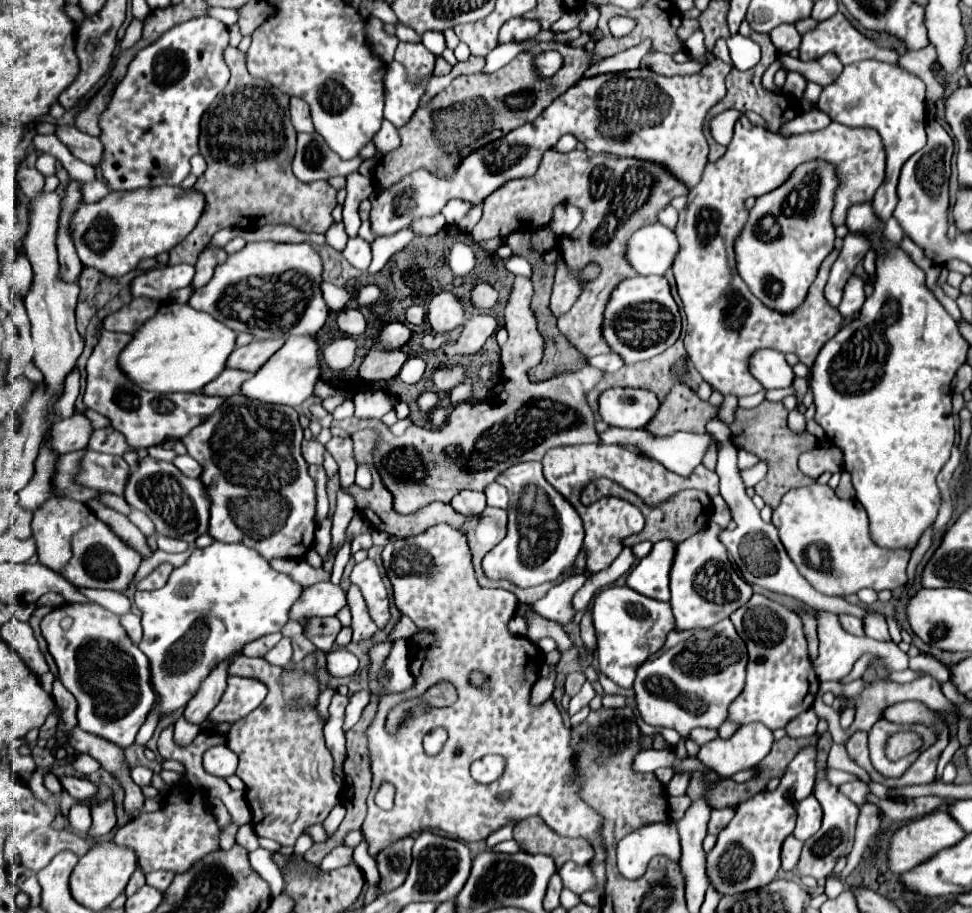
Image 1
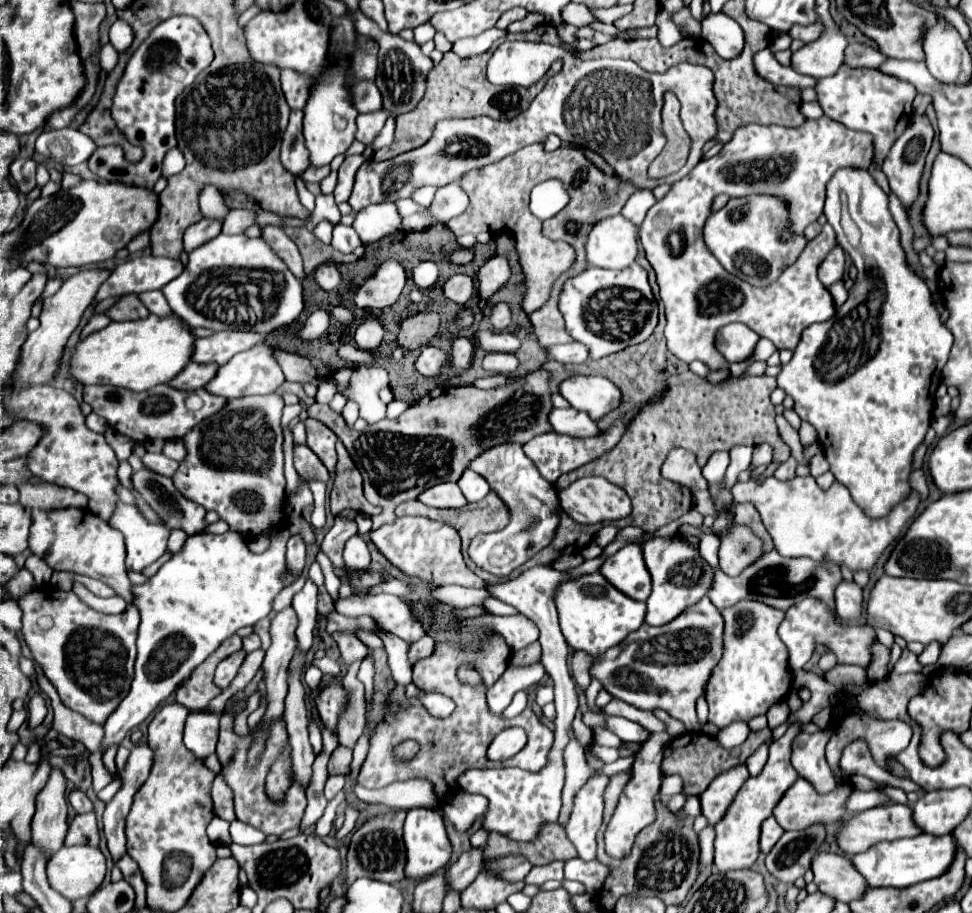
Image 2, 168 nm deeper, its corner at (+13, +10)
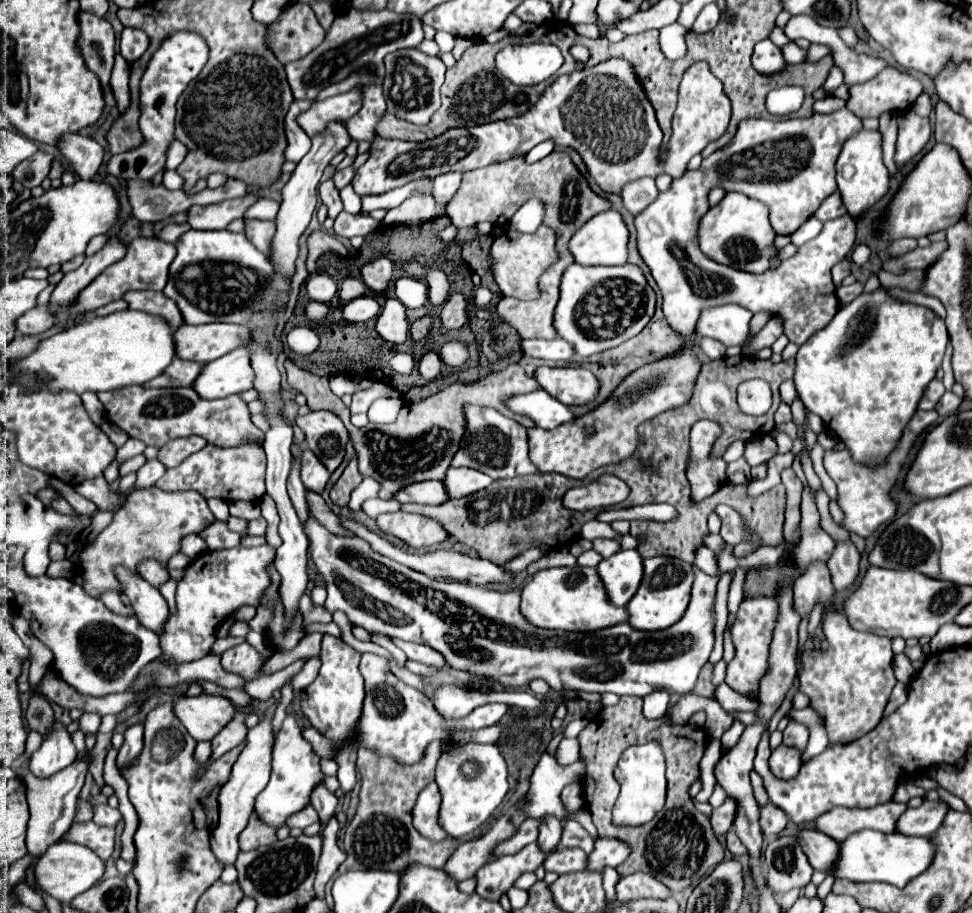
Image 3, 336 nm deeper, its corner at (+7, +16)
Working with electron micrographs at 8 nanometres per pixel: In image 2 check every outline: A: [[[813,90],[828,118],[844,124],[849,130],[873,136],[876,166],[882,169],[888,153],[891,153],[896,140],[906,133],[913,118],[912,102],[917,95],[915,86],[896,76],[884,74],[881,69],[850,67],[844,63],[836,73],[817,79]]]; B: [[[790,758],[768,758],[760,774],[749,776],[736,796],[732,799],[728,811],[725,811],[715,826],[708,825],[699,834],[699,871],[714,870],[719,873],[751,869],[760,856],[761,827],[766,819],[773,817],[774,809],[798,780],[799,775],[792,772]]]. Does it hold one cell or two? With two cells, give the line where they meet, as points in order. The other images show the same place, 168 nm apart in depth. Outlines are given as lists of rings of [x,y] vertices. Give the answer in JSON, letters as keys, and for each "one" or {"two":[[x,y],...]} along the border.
{"A":"one","B":{"two":[[713,826],[712,847],[713,867]]}}

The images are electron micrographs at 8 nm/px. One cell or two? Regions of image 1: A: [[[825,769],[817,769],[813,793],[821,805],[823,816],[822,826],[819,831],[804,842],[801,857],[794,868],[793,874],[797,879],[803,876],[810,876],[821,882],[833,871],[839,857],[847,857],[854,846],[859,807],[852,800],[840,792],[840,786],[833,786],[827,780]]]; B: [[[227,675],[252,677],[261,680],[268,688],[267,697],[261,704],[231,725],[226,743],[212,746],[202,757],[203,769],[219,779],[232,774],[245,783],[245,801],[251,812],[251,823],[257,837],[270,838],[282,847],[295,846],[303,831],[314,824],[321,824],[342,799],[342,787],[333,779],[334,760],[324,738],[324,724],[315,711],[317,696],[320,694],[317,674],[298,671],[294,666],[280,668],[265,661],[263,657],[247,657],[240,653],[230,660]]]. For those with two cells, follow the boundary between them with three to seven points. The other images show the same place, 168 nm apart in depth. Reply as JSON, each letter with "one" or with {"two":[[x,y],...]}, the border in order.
{"A":"one","B":{"two":[[226,743],[237,756],[235,773]]}}

